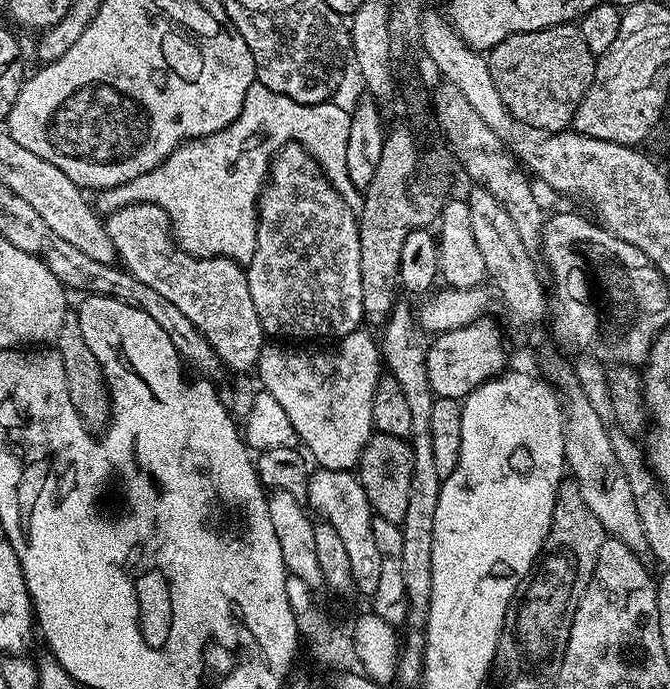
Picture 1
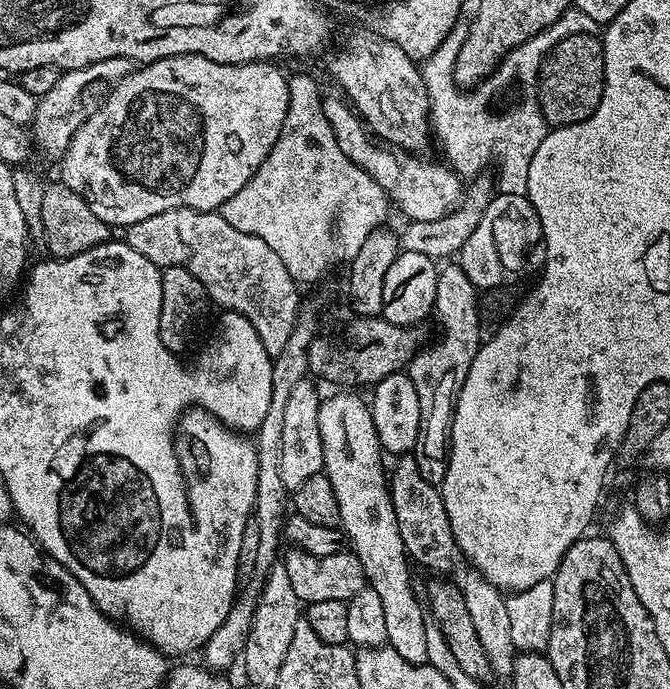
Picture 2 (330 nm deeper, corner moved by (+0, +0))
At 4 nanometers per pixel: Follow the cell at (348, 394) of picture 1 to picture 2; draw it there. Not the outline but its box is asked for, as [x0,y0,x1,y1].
[318,390,429,664]

